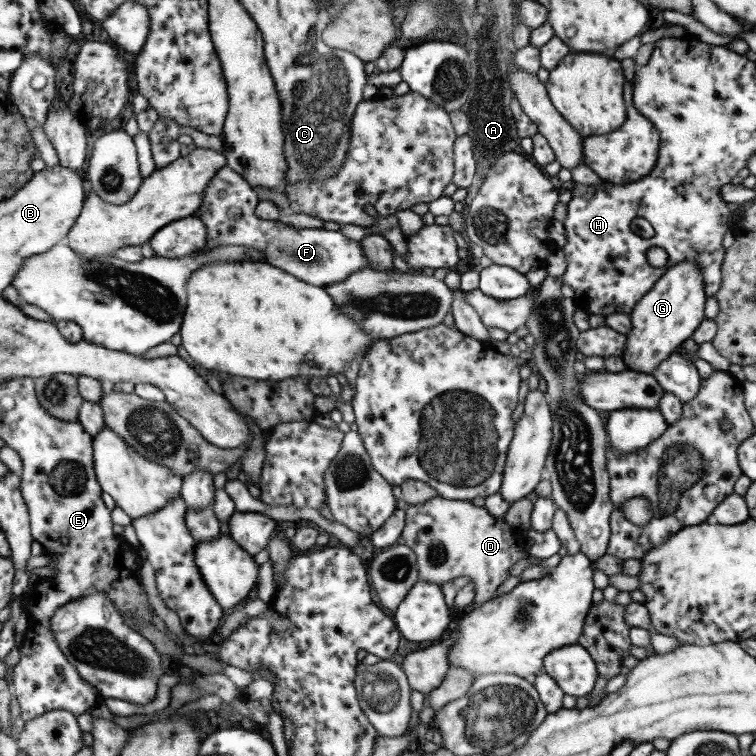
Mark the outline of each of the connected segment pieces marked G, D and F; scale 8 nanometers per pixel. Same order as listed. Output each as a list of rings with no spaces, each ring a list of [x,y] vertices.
[[[693,260],[677,262],[665,270],[665,274],[635,303],[628,314],[631,328],[626,334],[625,349],[621,356],[625,369],[651,375],[653,368],[661,360],[678,349],[699,323],[706,317],[703,315],[705,302],[703,276],[699,266]]]
[[[435,496],[422,504],[409,505],[405,512],[404,528],[400,543],[415,553],[417,573],[421,581],[443,585],[445,582],[468,576],[469,582],[475,587],[473,603],[487,602],[494,597],[496,587],[507,578],[507,572],[517,560],[527,556],[523,533],[518,533],[507,526],[501,519],[492,518],[485,507],[478,507],[465,500],[446,500]]]
[[[227,165],[223,168],[219,168],[213,178],[209,180],[207,188],[203,192],[203,198],[201,198],[201,204],[199,208],[195,210],[194,216],[199,217],[205,225],[205,246],[209,249],[215,247],[222,247],[225,245],[237,245],[245,248],[251,248],[257,250],[264,255],[264,261],[267,264],[280,268],[287,272],[291,276],[306,282],[307,284],[316,287],[325,287],[329,283],[336,283],[347,277],[353,271],[357,269],[373,269],[365,262],[363,249],[361,249],[360,242],[355,240],[349,240],[345,238],[338,230],[326,230],[322,228],[293,228],[292,225],[287,224],[281,226],[279,222],[273,220],[261,220],[257,218],[254,213],[254,208],[258,202],[255,191],[237,174],[233,172],[233,169]]]

